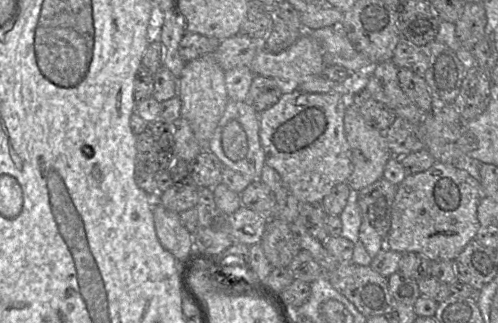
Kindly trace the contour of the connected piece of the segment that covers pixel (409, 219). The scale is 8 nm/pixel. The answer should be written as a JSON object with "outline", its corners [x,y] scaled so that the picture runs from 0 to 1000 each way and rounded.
{"outline":[[[871,502],[857,526],[817,542],[795,579],[773,765],[803,786],[835,783],[863,808],[912,808],[962,709],[964,563],[908,508]]]}

